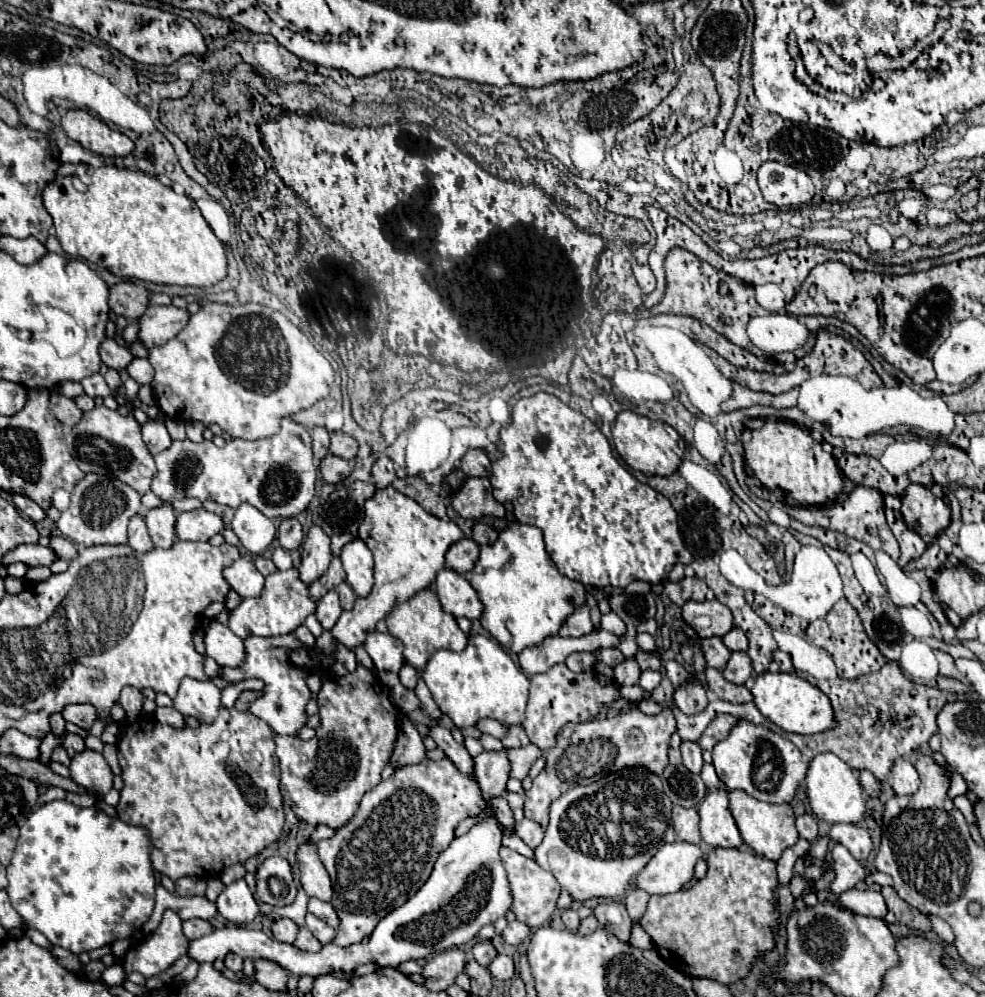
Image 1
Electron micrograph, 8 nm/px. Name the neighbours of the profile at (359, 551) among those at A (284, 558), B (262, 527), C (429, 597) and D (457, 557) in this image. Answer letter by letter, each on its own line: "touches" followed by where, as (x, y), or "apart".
A: apart
B: apart
C: apart
D: apart

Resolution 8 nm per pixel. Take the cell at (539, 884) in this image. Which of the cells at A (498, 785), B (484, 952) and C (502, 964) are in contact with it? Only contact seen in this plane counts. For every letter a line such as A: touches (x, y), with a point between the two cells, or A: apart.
A: touches (507, 877)
B: apart
C: apart

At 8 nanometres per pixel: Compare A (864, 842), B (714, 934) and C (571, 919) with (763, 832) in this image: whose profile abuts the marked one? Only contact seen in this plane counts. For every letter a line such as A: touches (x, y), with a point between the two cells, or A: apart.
A: apart
B: touches (764, 856)
C: apart

